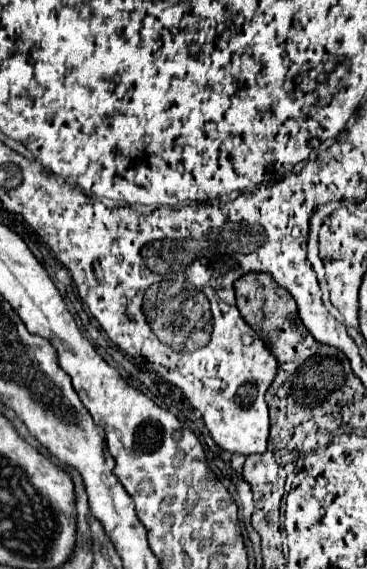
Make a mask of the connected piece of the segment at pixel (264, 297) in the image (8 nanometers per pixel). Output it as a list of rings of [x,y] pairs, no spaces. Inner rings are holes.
[[[246,273],[236,283],[236,303],[244,317],[244,321],[254,329],[254,333],[266,343],[266,347],[274,353],[278,359],[278,383],[272,383],[268,387],[270,399],[278,399],[278,387],[282,387],[282,379],[290,379],[294,375],[294,367],[298,363],[306,363],[306,359],[314,359],[314,355],[322,355],[322,345],[308,333],[304,323],[298,317],[296,301],[292,295],[278,287],[270,273]]]

